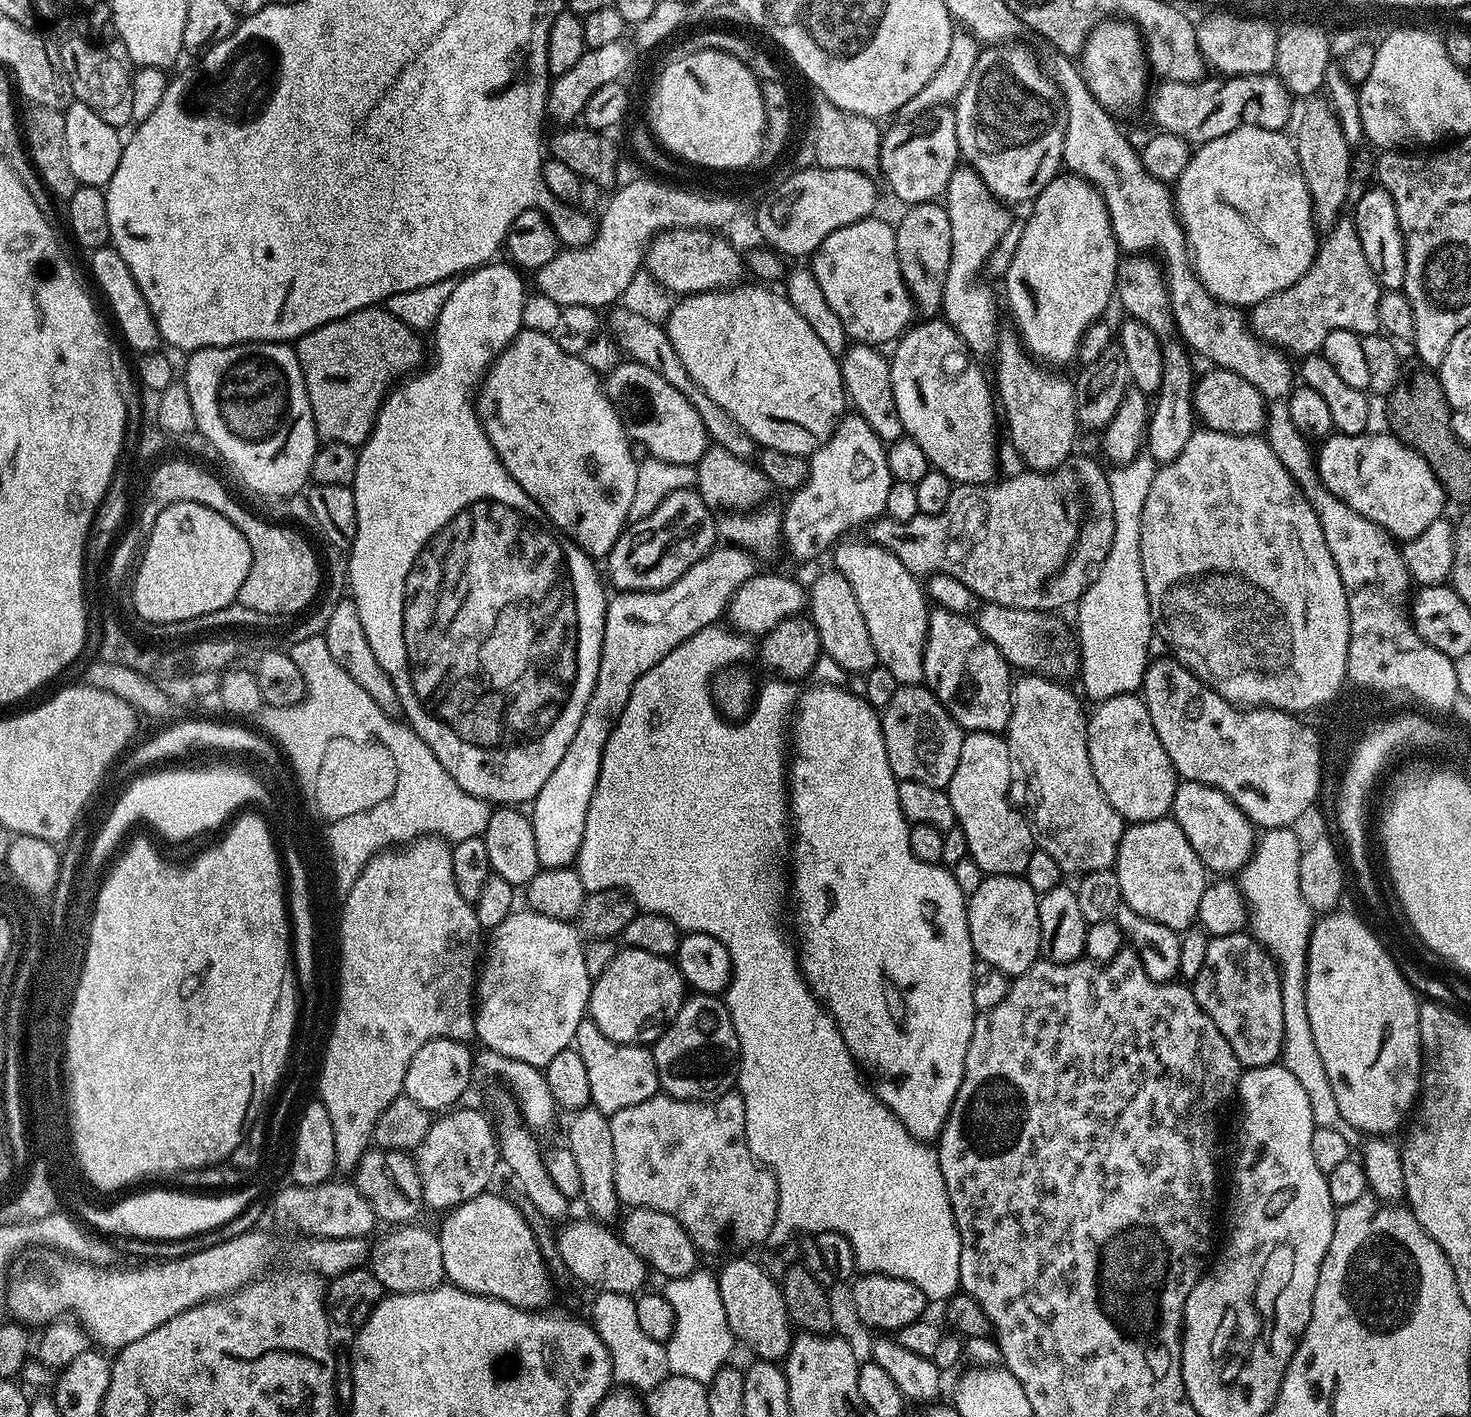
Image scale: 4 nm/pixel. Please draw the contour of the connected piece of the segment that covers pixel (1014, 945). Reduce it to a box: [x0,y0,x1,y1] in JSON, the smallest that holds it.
[967,875,1041,978]

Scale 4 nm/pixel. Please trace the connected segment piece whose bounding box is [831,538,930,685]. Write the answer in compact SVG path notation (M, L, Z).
M844 538L835 545L831 553L835 571L850 582L854 590L854 598L858 598L858 607L862 609L862 618L866 618L866 630L870 630L870 642L874 642L876 659L890 674L894 674L897 685L921 683L924 675L924 643L928 637L928 614L930 611L930 601L926 595L926 588L923 583L890 550L882 546L856 540Z

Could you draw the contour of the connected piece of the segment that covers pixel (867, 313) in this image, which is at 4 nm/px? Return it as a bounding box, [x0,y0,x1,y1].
[810,219,914,346]

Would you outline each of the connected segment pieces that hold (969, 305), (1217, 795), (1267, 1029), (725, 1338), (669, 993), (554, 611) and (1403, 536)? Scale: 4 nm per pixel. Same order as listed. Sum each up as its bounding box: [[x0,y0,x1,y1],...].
[[942,166,1012,357],[1170,780,1258,874],[1190,930,1284,1068],[662,1266,734,1386],[587,946,685,1046],[347,262,606,806],[1315,432,1445,541]]

